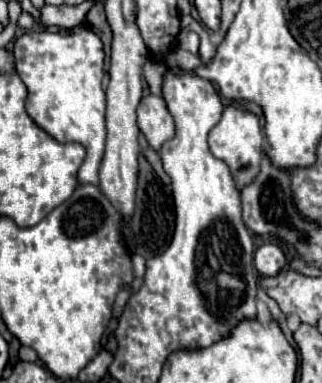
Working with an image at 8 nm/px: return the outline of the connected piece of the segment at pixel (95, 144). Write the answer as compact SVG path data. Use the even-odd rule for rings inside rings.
M84 24L64 32L44 32L44 38L16 38L16 70L28 88L26 112L58 142L80 142L86 148L78 180L98 184L98 168L104 156L106 96L102 90L104 52L100 38Z

